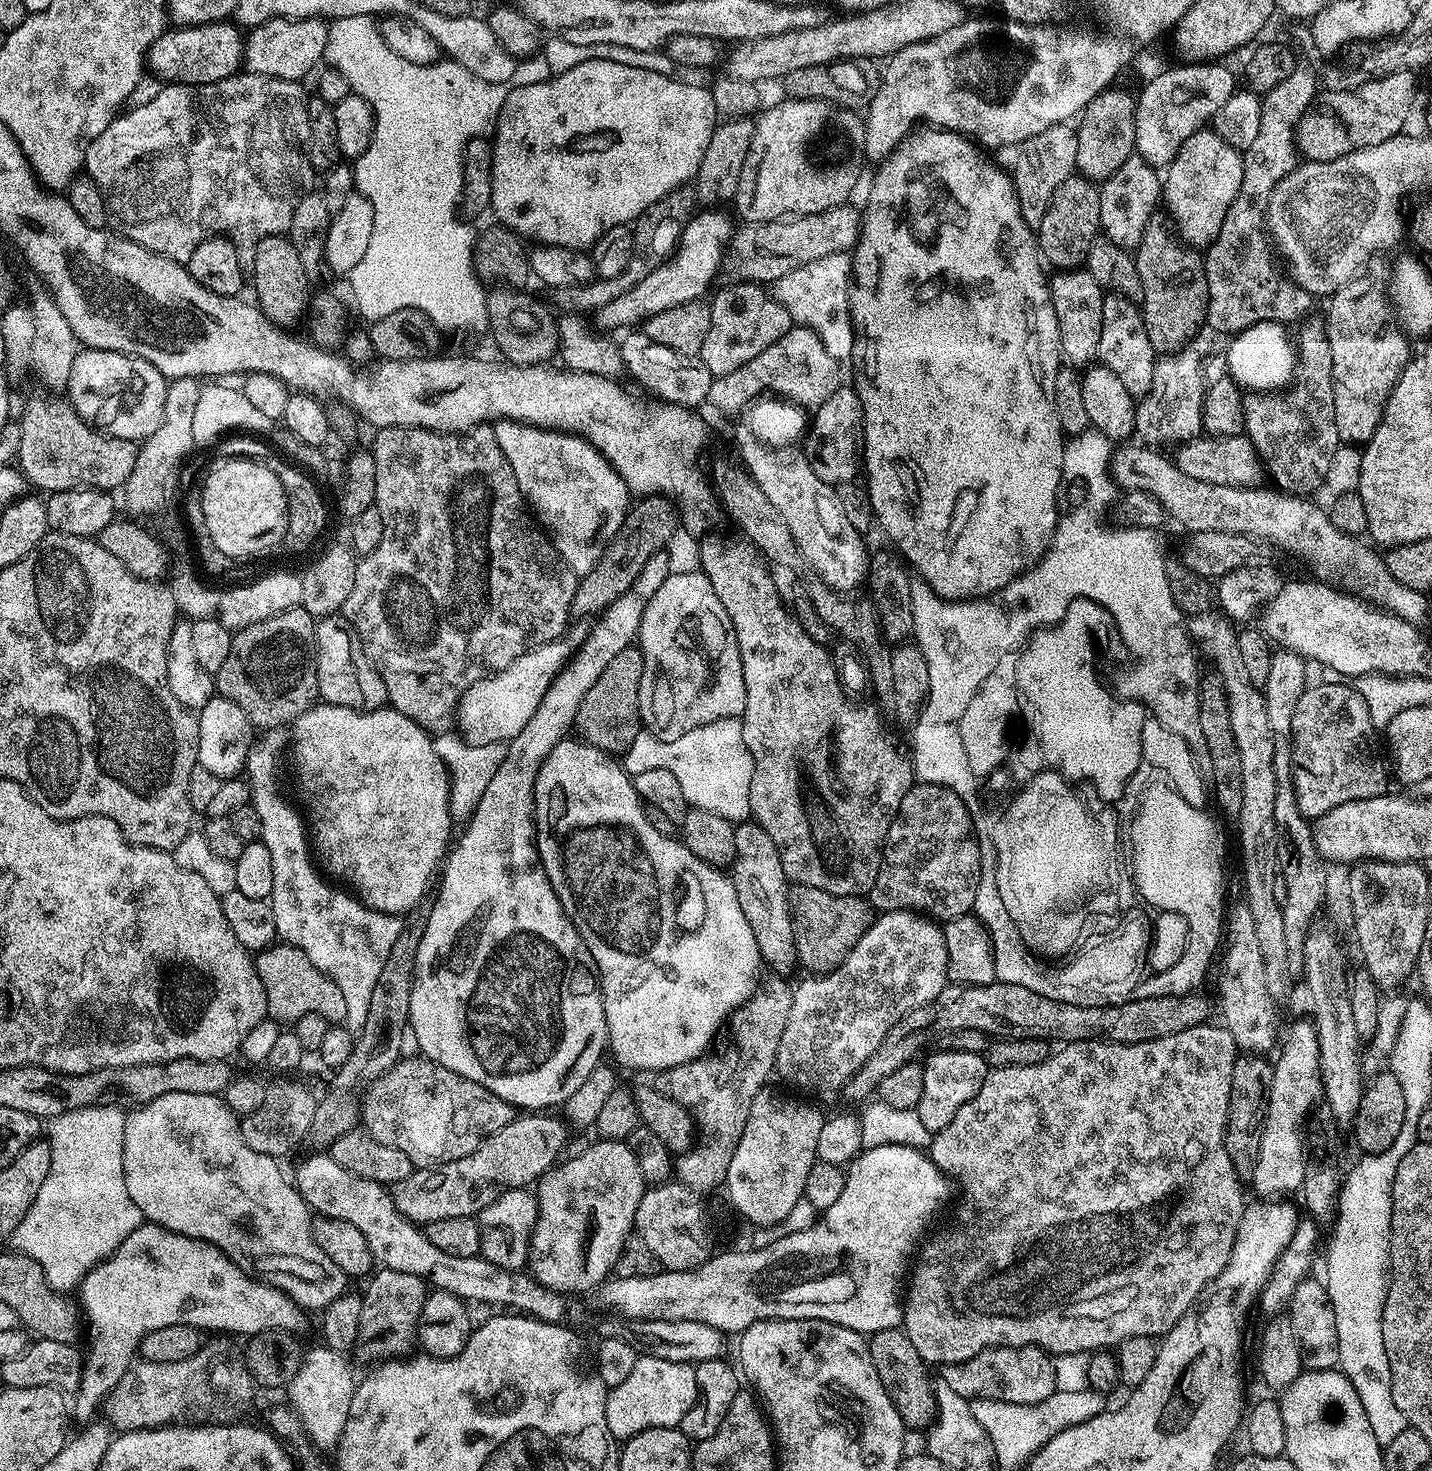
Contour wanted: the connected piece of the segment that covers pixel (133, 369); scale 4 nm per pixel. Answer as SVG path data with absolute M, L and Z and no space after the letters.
M84 348L77 351L74 364L70 366L70 382L66 398L74 406L77 414L92 425L98 432L114 438L126 438L142 442L162 422L162 414L166 406L166 390L169 381L150 362L137 356L127 356L125 352L107 352L97 348Z

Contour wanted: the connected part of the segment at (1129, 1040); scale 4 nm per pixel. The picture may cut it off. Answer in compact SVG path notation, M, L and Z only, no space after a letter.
M959 982L949 983L947 988L938 994L926 1006L918 1006L918 1010L910 1010L910 1014L903 1016L894 1026L890 1026L890 1034L882 1038L878 1047L870 1054L870 1058L864 1060L864 1065L855 1072L850 1081L850 1089L856 1096L864 1095L871 1097L876 1088L898 1066L906 1066L913 1063L914 1058L928 1043L935 1041L943 1032L954 1030L982 1030L989 1038L1003 1038L1017 1040L1018 1038L1038 1038L1049 1042L1071 1042L1074 1040L1109 1040L1112 1044L1133 1044L1134 1042L1146 1042L1154 1038L1166 1038L1170 1034L1182 1034L1182 1030L1190 1030L1199 1024L1209 1023L1211 1012L1214 1008L1208 1005L1208 1000L1201 994L1189 994L1186 996L1163 996L1154 998L1147 996L1141 1000L1129 998L1121 1004L1106 1004L1098 1006L1072 1005L1070 1002L1058 1002L1054 998L1046 998L1046 994L1036 994L1033 990L1026 990L1026 986L1014 986L1013 984L962 984Z

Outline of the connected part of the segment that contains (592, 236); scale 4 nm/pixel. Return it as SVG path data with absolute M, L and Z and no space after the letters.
M587 60L574 70L553 75L552 79L537 84L521 84L509 91L506 102L496 119L496 130L492 141L492 207L491 215L496 215L503 227L509 228L525 241L535 242L543 246L562 246L577 250L591 249L596 239L610 226L619 224L631 225L646 209L654 206L658 198L662 198L673 188L687 185L695 181L696 171L702 162L702 154L706 154L706 145L710 143L710 134L718 123L718 113L714 106L714 98L707 87L700 84L683 84L680 80L671 80L651 66L635 68L609 60Z

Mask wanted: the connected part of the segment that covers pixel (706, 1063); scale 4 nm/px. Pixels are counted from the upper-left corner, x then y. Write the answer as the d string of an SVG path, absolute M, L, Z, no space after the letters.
M771 978L759 985L751 998L732 1013L732 1045L724 1056L706 1054L682 1066L667 1068L651 1077L652 1087L674 1098L692 1116L694 1143L674 1160L674 1172L679 1183L685 1184L697 1194L705 1194L711 1188L725 1183L730 1170L730 1158L738 1150L738 1138L746 1130L746 1118L750 1118L750 1106L754 1098L769 1083L778 1054L778 1042L782 1042L782 1030L786 1030L786 1018L790 1018L792 988L784 978Z

